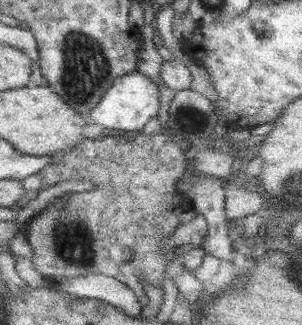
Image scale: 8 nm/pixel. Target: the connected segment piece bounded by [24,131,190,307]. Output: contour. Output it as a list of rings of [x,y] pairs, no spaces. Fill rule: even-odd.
[[[128,131],[120,132],[120,136],[105,136],[101,138],[99,141],[91,143],[91,154],[92,157],[89,159],[85,159],[79,168],[70,168],[70,166],[66,166],[61,157],[57,159],[54,157],[50,166],[46,166],[46,168],[42,168],[42,171],[39,176],[43,177],[45,181],[45,186],[41,189],[46,190],[49,187],[54,187],[58,183],[62,183],[63,181],[70,181],[70,180],[86,180],[91,181],[97,187],[92,189],[89,192],[78,192],[78,193],[66,193],[63,197],[56,198],[54,202],[52,202],[46,209],[39,212],[36,218],[32,219],[32,222],[28,223],[24,229],[24,234],[26,239],[32,245],[32,249],[34,250],[34,257],[32,260],[32,264],[37,272],[40,272],[45,278],[52,279],[56,276],[66,276],[68,278],[77,277],[77,276],[86,276],[86,274],[104,274],[106,276],[111,276],[117,278],[120,282],[123,282],[126,286],[132,289],[132,292],[136,294],[138,298],[138,302],[140,302],[142,307],[147,306],[148,304],[148,297],[144,292],[144,287],[140,282],[154,282],[154,272],[164,272],[164,264],[166,261],[162,260],[162,256],[154,256],[154,242],[160,242],[162,240],[162,236],[164,236],[164,232],[172,232],[176,226],[168,226],[166,230],[162,230],[164,226],[160,226],[160,220],[156,220],[154,222],[154,216],[146,216],[146,198],[144,196],[148,196],[148,202],[152,204],[156,204],[156,208],[160,206],[162,208],[162,212],[166,212],[166,216],[164,216],[164,220],[162,222],[170,222],[168,218],[170,218],[170,212],[174,212],[174,222],[180,219],[180,212],[184,213],[184,210],[180,210],[180,206],[184,206],[184,200],[182,200],[182,196],[180,196],[180,192],[176,192],[177,181],[186,171],[189,171],[189,159],[190,154],[185,150],[185,147],[181,141],[179,141],[176,137],[173,137],[171,133],[166,133],[163,131],[161,134],[146,134],[143,131],[137,131],[132,133],[132,136],[128,134]]]

